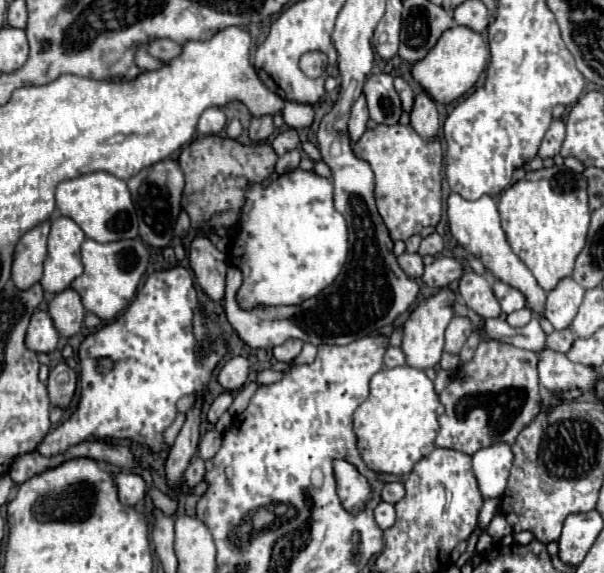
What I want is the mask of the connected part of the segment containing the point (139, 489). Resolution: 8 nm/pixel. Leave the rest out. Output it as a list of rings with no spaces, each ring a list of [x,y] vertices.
[[[133,471],[117,473],[115,483],[117,483],[117,489],[119,489],[119,499],[125,505],[137,505],[139,501],[143,501],[143,497],[147,493],[145,479],[139,473],[133,473]]]

